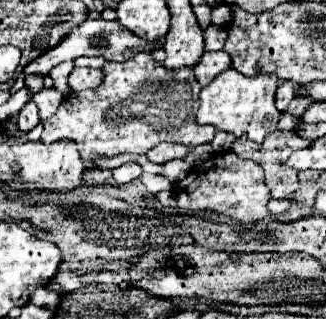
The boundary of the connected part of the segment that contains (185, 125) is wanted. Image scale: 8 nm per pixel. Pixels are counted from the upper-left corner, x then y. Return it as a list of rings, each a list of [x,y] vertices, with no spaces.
[[[140,52],[136,54],[130,62],[124,64],[114,64],[104,66],[104,80],[96,90],[84,90],[78,94],[68,94],[62,104],[58,106],[56,114],[48,120],[44,120],[44,132],[42,132],[42,142],[52,144],[58,140],[72,140],[78,144],[78,150],[82,154],[82,160],[88,166],[94,166],[94,160],[100,156],[112,158],[120,156],[124,152],[134,152],[134,154],[146,154],[152,146],[158,142],[178,142],[186,144],[190,148],[208,144],[214,140],[214,128],[212,126],[198,126],[194,120],[194,114],[198,110],[198,94],[200,94],[200,84],[194,78],[192,68],[182,68],[182,70],[166,70],[162,64],[154,62],[150,54]]]

